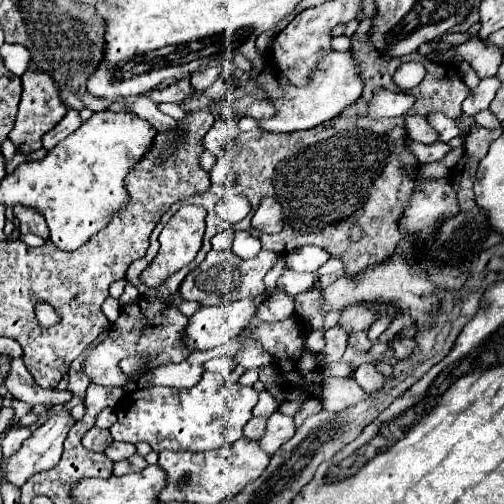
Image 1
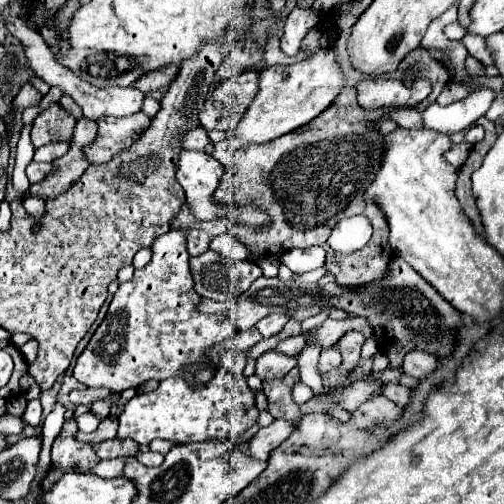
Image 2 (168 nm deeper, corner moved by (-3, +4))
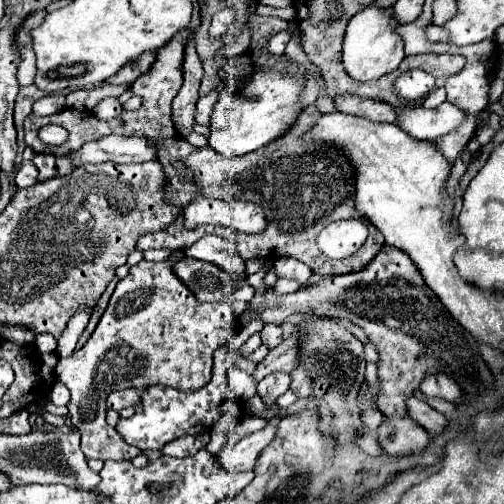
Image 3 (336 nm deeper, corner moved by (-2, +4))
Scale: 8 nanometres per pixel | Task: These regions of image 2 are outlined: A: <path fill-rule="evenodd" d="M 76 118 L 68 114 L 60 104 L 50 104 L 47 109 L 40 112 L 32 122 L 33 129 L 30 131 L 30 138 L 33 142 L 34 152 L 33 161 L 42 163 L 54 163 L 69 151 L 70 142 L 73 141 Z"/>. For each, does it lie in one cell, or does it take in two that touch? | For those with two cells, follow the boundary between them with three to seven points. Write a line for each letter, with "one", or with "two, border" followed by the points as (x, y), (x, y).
A: two, border (69, 143), (58, 139), (36, 148)

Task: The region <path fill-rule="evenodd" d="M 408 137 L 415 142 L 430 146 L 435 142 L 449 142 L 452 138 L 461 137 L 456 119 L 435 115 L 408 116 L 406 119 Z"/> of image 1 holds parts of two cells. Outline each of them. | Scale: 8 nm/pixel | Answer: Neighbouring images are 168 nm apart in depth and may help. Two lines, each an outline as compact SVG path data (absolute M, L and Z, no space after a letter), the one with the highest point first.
M439 113L427 116L428 123L438 132L439 142L449 142L452 138L461 137L456 119L445 117Z
M408 116L405 124L408 137L415 142L425 144L426 146L439 142L438 132L428 123L427 117Z

